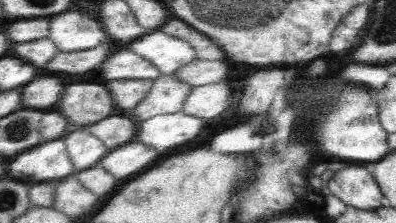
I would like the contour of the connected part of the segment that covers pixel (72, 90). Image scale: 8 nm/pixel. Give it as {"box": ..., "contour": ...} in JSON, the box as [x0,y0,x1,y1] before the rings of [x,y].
{"box":[56,83,115,125],"contour":[[[74,83],[64,87],[56,101],[58,111],[72,125],[90,125],[111,116],[115,107],[104,85]]]}

